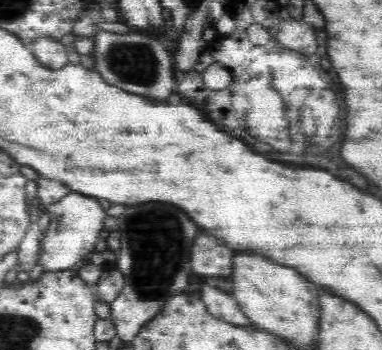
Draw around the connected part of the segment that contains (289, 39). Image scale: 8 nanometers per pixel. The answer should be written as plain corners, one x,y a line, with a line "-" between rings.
304,20
284,21
276,29
276,40
284,48
297,52
301,51
305,55
317,51
316,30

